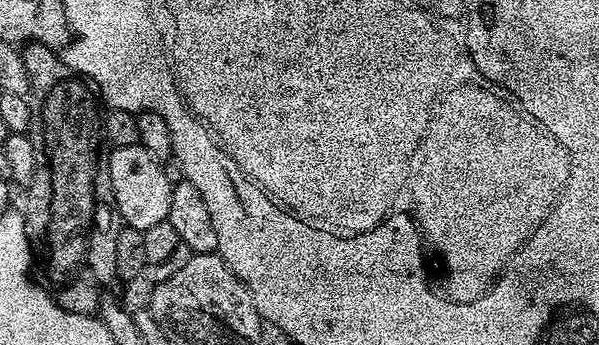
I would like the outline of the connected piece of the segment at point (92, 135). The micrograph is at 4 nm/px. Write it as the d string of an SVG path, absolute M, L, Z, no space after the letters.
M29 42L22 47L25 70L31 79L29 99L31 102L31 131L33 154L37 154L37 170L31 183L26 185L27 237L37 268L43 271L37 283L51 299L67 312L98 313L101 291L106 284L117 280L117 234L121 227L119 213L115 211L113 186L107 165L105 137L101 119L101 100L96 89L78 72L67 65L56 49L43 43Z

